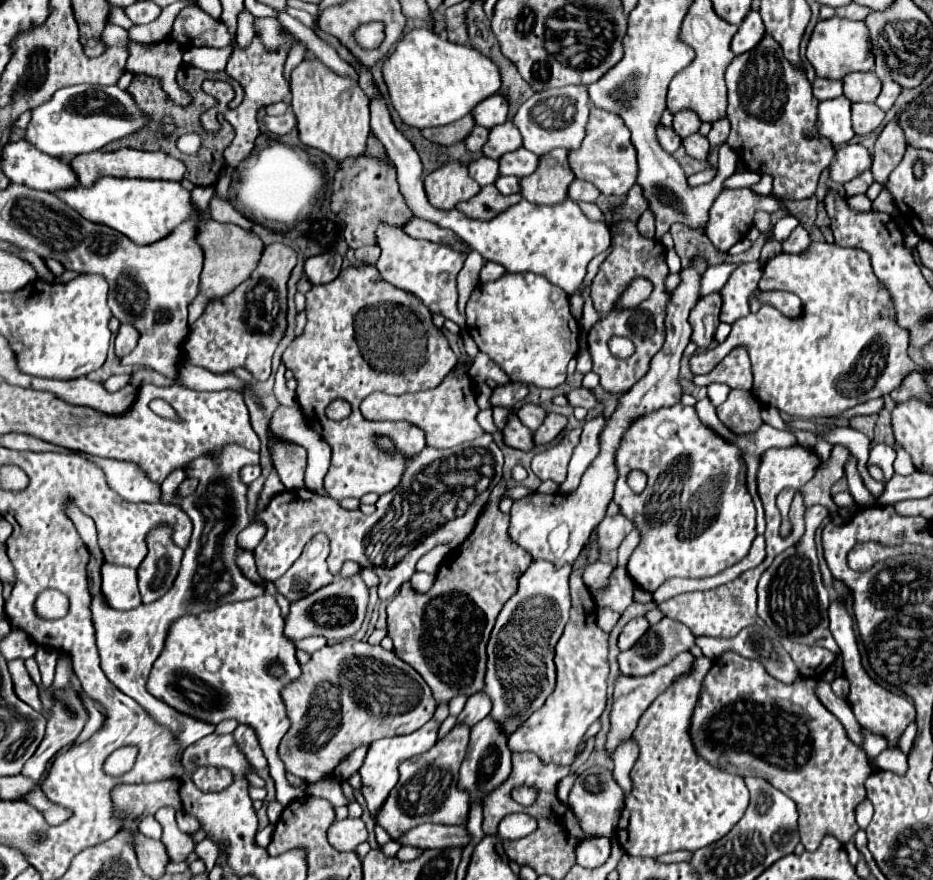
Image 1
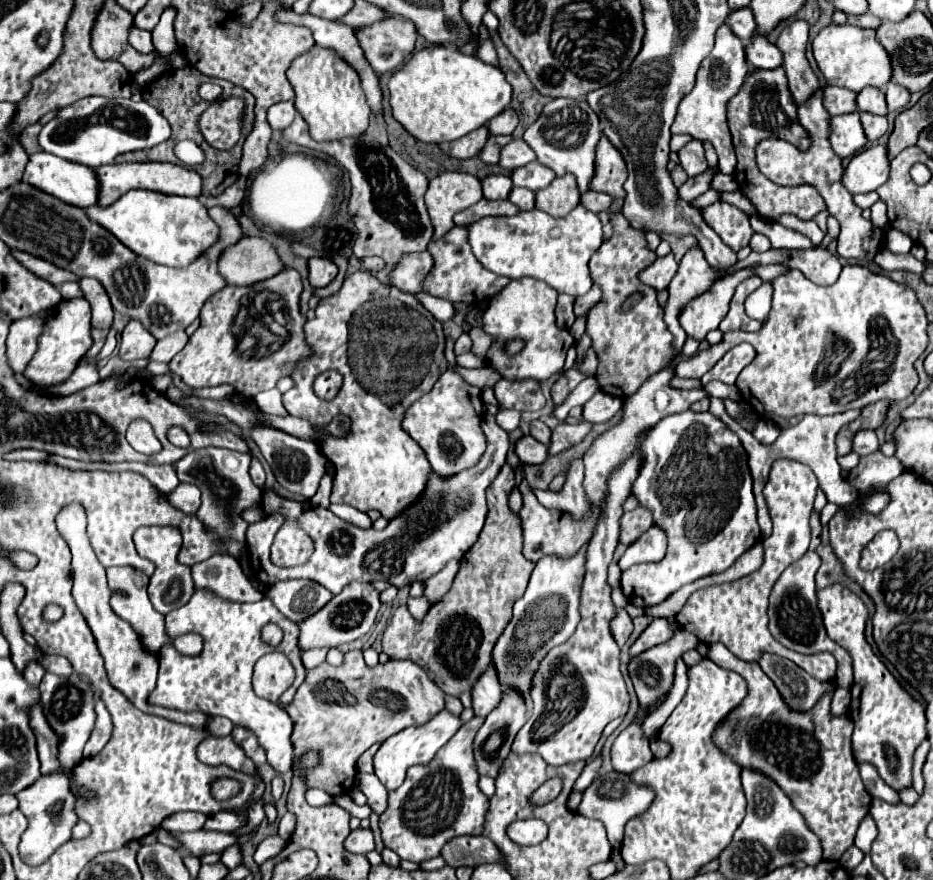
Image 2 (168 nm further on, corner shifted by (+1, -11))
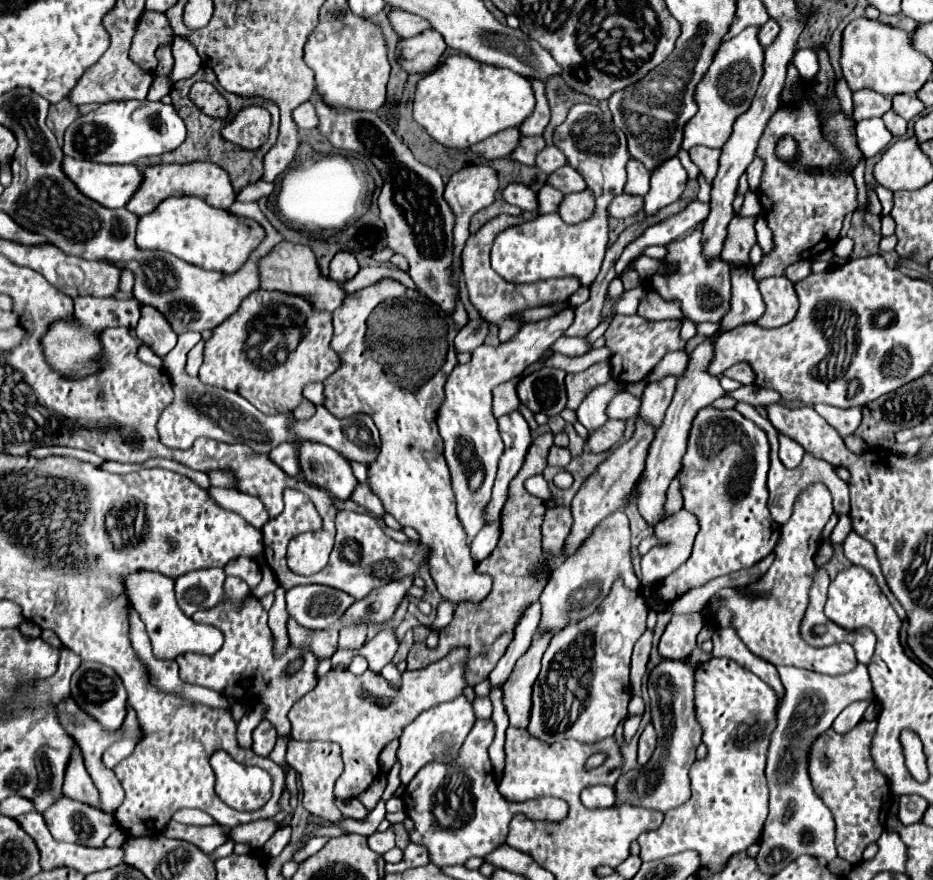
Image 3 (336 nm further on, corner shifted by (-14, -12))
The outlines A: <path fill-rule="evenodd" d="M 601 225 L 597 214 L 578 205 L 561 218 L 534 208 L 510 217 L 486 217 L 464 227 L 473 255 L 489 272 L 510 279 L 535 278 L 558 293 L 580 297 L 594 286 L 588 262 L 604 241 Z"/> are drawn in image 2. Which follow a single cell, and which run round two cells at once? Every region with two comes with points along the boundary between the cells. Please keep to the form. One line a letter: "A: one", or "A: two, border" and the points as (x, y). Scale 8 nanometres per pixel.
A: one

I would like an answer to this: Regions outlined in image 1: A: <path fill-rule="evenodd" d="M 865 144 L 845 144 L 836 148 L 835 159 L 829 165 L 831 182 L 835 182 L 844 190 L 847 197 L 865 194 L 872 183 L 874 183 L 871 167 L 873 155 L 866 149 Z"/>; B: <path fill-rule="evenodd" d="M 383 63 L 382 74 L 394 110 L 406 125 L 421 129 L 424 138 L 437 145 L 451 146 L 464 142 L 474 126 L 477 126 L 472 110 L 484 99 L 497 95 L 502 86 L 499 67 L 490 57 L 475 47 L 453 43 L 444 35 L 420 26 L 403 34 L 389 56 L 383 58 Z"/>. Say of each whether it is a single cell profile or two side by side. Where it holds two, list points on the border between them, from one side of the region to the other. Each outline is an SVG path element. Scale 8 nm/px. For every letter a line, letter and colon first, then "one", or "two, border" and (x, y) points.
A: two, border (870, 170), (864, 170), (848, 180), (842, 187)
B: two, border (471, 114), (465, 114), (457, 121), (440, 126), (426, 127), (421, 130)

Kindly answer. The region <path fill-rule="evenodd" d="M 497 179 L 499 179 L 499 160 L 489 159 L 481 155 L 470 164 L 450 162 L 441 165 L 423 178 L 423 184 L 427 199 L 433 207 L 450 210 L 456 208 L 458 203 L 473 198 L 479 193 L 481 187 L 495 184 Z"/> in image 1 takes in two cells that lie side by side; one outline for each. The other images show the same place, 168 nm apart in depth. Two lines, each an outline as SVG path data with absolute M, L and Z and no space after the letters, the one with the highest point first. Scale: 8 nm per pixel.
M481 155L477 160L467 164L467 167L471 179L475 179L480 188L495 184L495 180L499 179L499 160L489 159Z
M450 162L423 178L427 199L433 207L450 210L477 195L480 185L471 179L467 164Z

